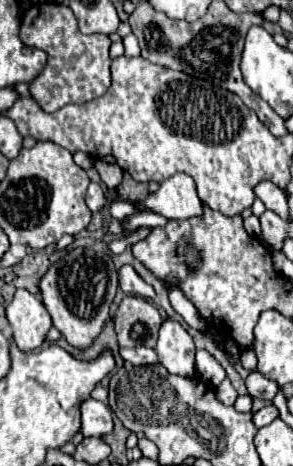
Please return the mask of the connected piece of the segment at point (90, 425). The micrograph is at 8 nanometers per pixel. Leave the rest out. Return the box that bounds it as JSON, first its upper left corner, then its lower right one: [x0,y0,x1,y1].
[81,400,113,436]

